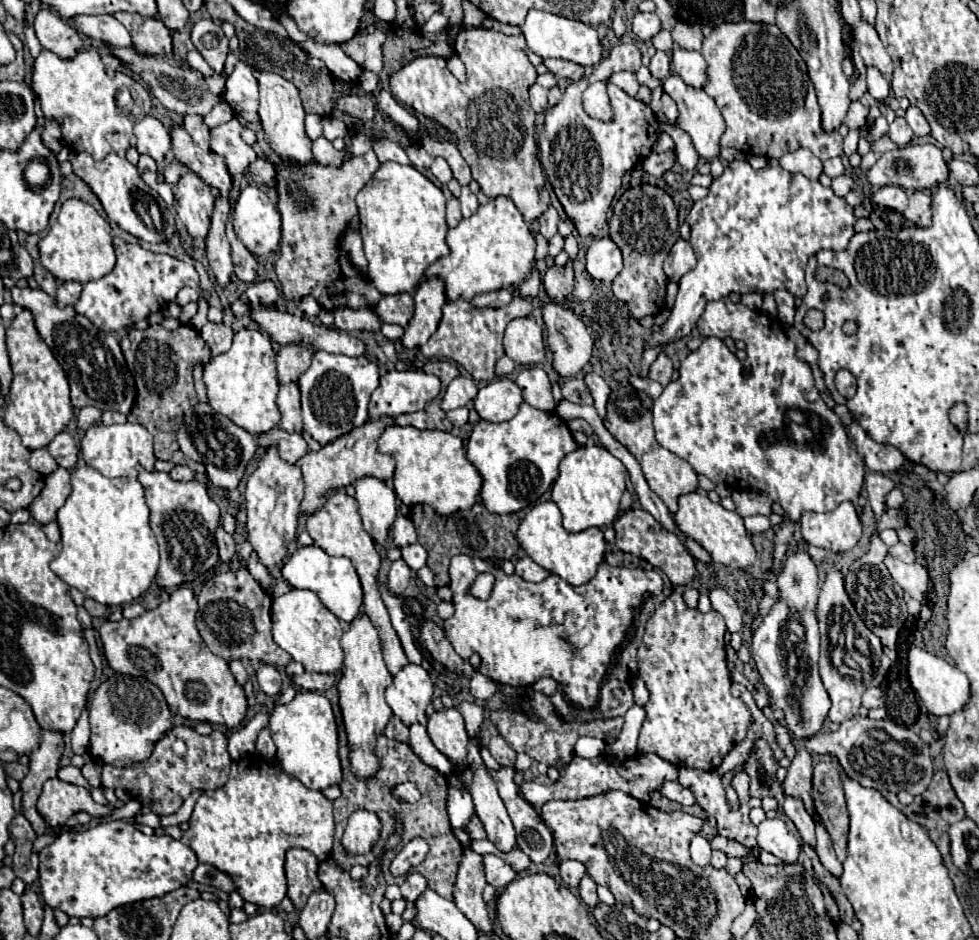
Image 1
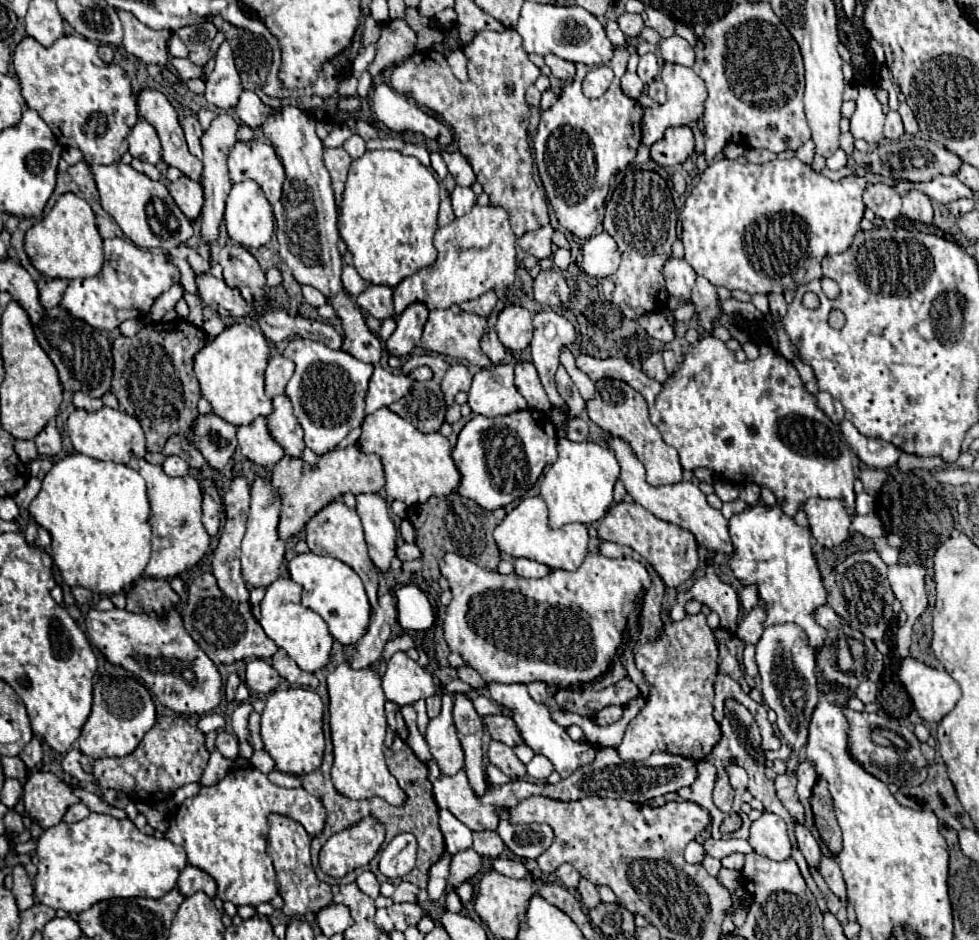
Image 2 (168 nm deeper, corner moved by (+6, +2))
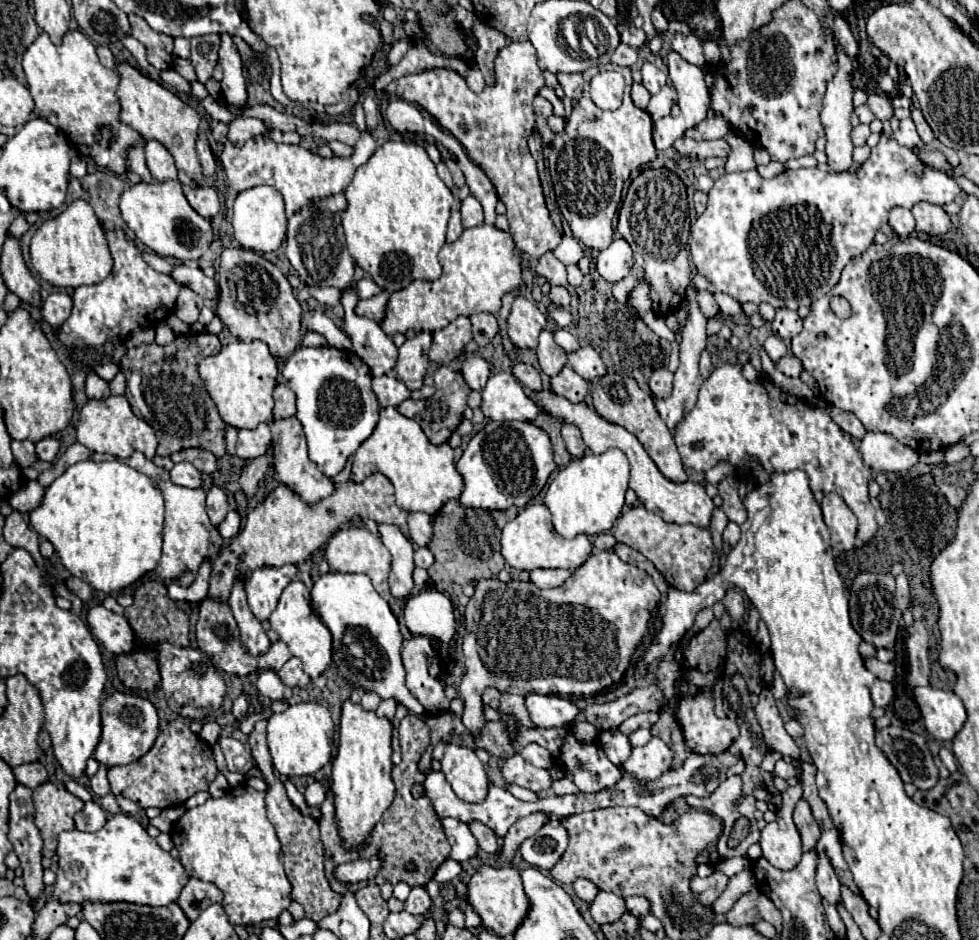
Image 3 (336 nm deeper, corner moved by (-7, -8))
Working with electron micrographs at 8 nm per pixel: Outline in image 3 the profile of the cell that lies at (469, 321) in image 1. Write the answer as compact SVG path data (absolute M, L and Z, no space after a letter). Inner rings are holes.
M458 316L452 324L432 334L428 358L436 364L450 364L470 340L472 340L470 320L466 316Z

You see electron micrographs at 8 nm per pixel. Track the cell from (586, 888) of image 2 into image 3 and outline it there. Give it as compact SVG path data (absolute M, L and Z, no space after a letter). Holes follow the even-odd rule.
M598 892L594 902L590 904L590 914L596 924L610 924L616 922L626 912L624 898L612 892Z

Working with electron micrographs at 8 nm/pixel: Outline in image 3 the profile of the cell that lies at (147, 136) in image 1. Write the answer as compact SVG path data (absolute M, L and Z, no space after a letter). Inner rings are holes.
M150 140L146 144L146 162L152 178L156 182L166 182L166 180L176 180L176 166L170 156L170 152L156 140Z

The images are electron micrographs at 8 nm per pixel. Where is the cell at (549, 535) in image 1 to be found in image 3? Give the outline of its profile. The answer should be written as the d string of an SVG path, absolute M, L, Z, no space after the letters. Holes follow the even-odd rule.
M532 504L526 506L514 520L510 520L504 530L502 530L502 556L506 564L510 564L516 570L526 570L532 572L534 568L566 568L566 570L576 570L584 560L588 560L592 552L592 544L588 536L580 534L576 540L566 540L560 534L554 532L550 512L544 504Z

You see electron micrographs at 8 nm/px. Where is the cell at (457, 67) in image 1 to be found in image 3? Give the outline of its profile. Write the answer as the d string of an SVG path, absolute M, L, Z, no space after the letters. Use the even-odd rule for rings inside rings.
M470 70L468 76L466 76L466 84L470 86L472 92L482 92L484 90L484 78L482 78L482 72L480 70Z

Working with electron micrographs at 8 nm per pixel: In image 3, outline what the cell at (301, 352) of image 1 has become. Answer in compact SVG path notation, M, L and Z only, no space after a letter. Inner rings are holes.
M278 384L274 388L274 420L290 418L296 414L296 396L292 396L290 388L284 388L284 384Z

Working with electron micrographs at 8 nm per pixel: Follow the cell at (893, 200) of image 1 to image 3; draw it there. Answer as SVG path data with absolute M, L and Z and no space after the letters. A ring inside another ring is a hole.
M892 208L890 212L890 226L900 236L906 238L914 230L914 216L906 208Z

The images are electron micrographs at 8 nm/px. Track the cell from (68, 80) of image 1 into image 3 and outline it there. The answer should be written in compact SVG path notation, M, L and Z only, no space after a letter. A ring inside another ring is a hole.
M68 30L62 44L52 44L50 36L42 32L26 50L22 58L30 94L36 102L38 116L56 124L80 154L92 156L94 162L116 174L126 174L124 152L140 140L140 134L118 120L120 102L116 96L118 74L100 64L96 48L80 30Z

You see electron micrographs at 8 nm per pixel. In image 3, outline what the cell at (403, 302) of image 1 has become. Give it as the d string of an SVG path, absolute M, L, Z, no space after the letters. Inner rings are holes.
M380 292L380 294L376 294L376 296L372 296L372 298L366 298L366 300L360 300L358 304L356 304L356 314L358 316L366 316L366 318L370 318L370 320L374 320L374 322L380 322L382 318L384 318L384 312L386 312L386 304L388 304L388 292Z

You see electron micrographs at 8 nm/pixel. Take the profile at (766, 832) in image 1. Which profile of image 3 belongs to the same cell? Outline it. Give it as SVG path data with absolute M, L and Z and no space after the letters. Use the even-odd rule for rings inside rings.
M800 784L788 788L784 792L784 802L782 808L778 810L778 818L766 824L766 828L760 834L760 846L764 858L780 870L792 870L802 856L800 834L796 832L792 820L792 810L800 798L802 798Z

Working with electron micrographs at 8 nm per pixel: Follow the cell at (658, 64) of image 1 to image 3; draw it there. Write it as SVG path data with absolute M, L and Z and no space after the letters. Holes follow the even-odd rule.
M644 62L642 64L642 86L650 92L650 94L656 94L656 92L660 92L660 88L666 84L666 74L664 74L664 70L660 70L660 68L656 68L654 64L650 64L650 62Z

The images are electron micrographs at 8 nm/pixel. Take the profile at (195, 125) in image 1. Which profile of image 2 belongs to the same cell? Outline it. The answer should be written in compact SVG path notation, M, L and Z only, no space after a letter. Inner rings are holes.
M187 114L187 116L183 118L181 126L183 126L183 132L185 132L185 140L187 140L187 144L189 144L189 152L195 154L197 158L201 158L201 142L199 142L199 138L201 138L203 130L201 130L197 118L191 116L191 114Z

